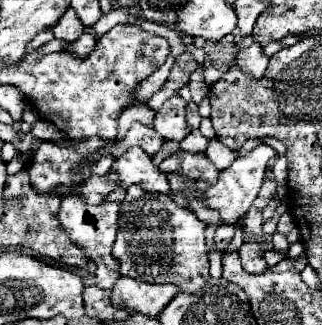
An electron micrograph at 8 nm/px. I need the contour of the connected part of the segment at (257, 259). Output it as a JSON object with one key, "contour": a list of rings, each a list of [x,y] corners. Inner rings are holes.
{"contour":[[[244,242],[240,246],[240,258],[244,270],[250,274],[264,274],[268,270],[268,264],[264,260],[264,250],[256,242]]]}

